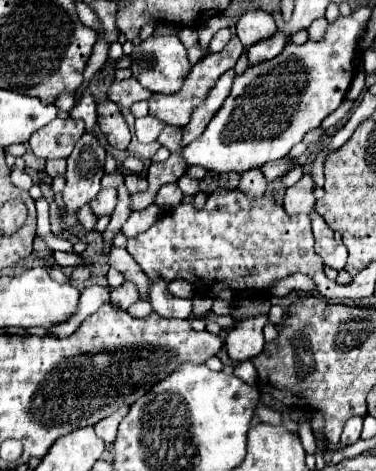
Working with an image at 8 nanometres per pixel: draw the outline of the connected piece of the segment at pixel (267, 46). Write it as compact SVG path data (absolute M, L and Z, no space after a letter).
M281 31L275 33L273 37L269 37L269 41L259 41L257 45L249 47L249 51L247 51L249 65L257 65L257 63L277 57L283 51L283 47L285 47L285 35Z

